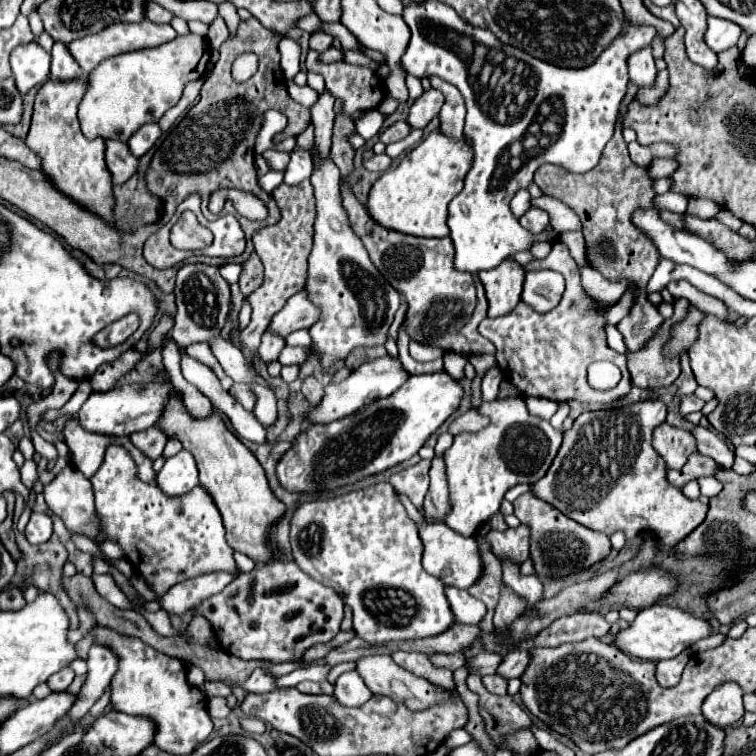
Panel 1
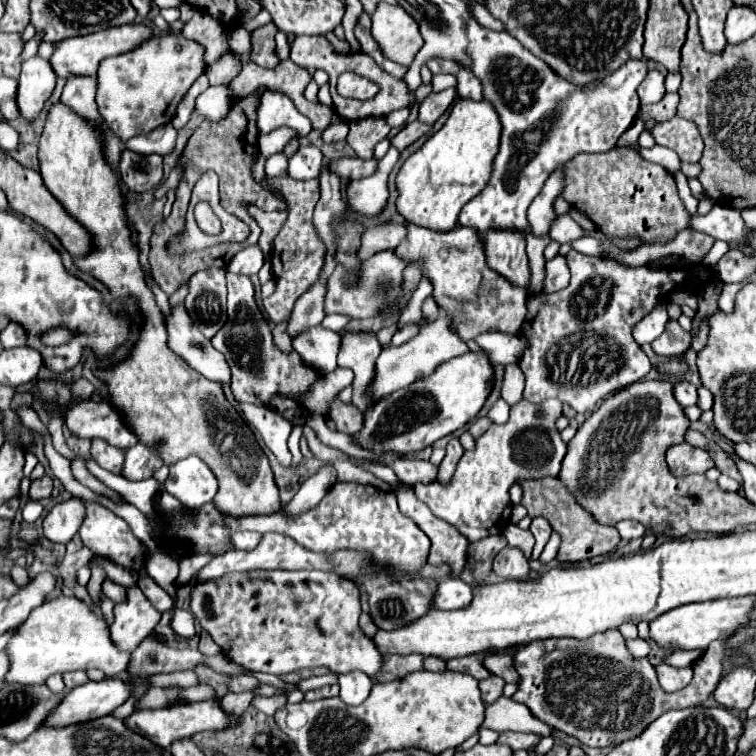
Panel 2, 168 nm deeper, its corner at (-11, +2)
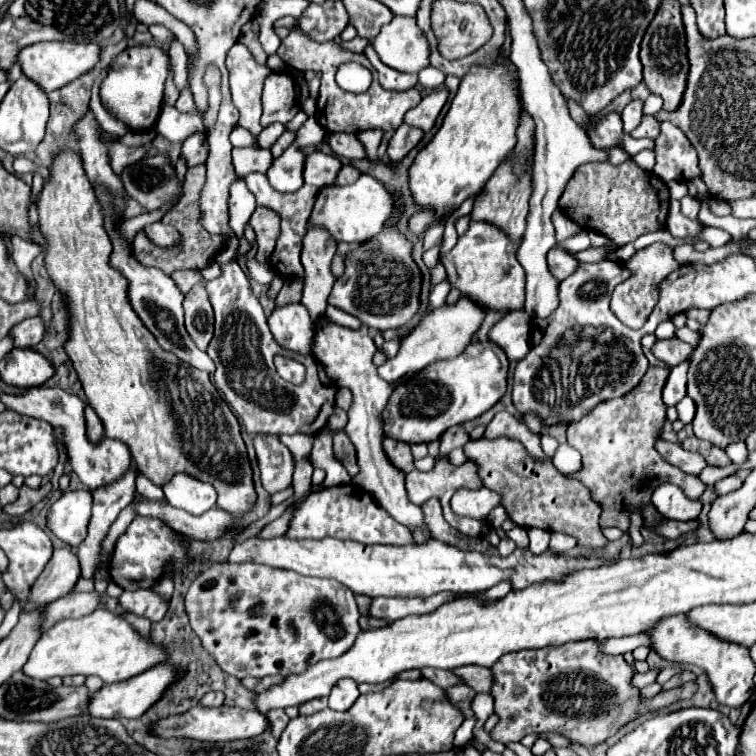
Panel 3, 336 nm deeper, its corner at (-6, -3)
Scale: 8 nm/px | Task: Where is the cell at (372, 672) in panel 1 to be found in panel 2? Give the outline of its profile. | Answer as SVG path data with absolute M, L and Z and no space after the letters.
M249 571L197 583L191 613L223 653L251 669L283 675L325 665L335 673L363 671L377 681L387 657L357 625L359 589L325 571Z

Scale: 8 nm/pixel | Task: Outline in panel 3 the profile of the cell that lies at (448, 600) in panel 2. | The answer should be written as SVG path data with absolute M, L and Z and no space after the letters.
M440 592L434 596L428 596L426 600L418 598L374 598L368 608L368 616L372 618L384 618L388 622L400 620L410 614L428 614L434 612L438 606L454 600L454 594Z

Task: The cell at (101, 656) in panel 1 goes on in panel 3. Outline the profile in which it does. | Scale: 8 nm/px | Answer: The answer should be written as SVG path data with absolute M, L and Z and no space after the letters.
M138 590L138 592L124 592L120 596L122 606L126 612L132 612L136 616L146 616L152 622L158 622L164 618L168 610L168 600L156 594L154 590Z

